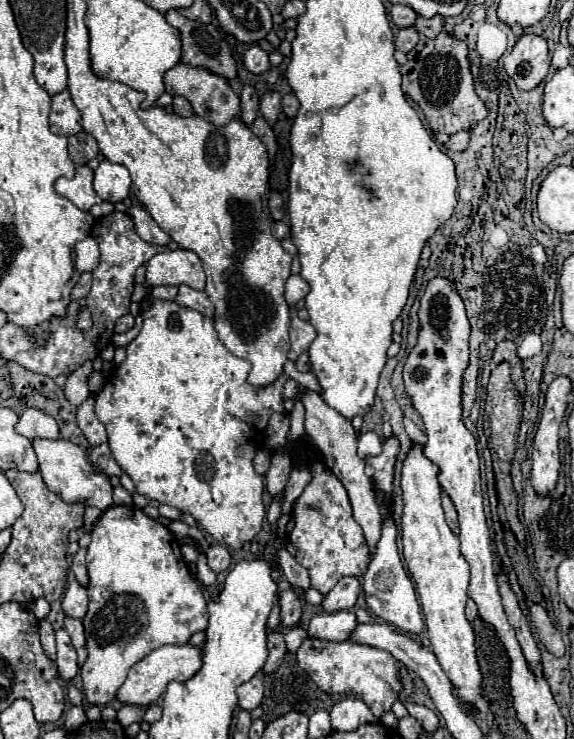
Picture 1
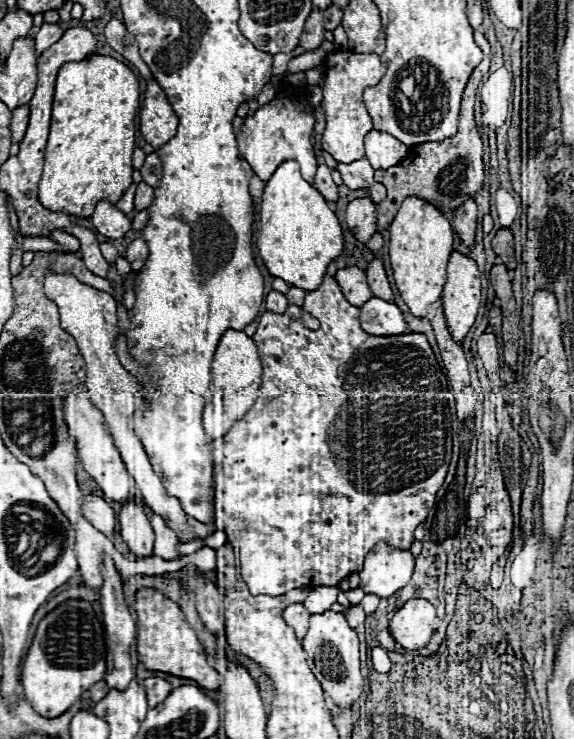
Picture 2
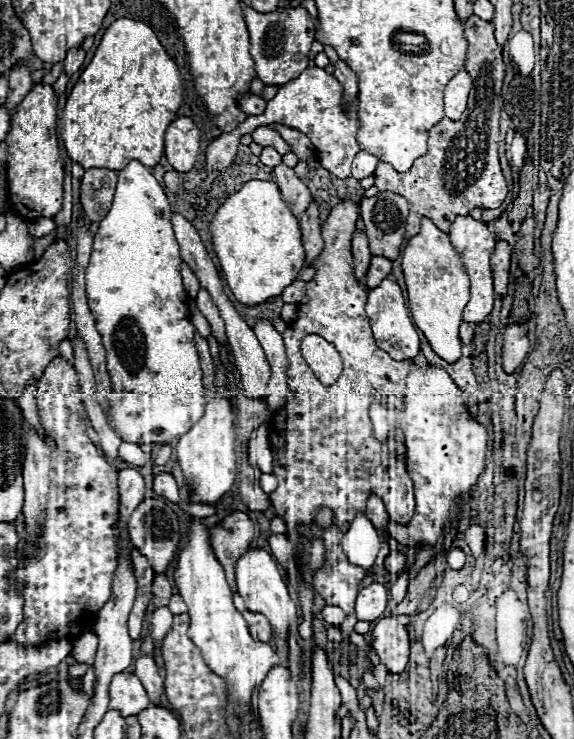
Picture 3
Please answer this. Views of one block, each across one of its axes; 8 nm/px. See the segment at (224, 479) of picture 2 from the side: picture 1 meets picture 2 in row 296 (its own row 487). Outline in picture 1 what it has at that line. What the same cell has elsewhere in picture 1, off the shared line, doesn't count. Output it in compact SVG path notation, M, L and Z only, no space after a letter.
M276 412L274 416L270 416L270 422L266 426L266 446L276 452L286 450L294 460L298 460L300 456L302 462L308 462L306 466L312 472L312 482L304 488L300 498L294 500L294 510L292 510L294 528L288 532L288 540L296 548L294 558L298 560L298 564L302 564L308 570L312 588L320 590L320 594L328 594L340 578L344 576L360 578L366 572L370 564L370 550L364 540L362 528L352 516L346 488L340 484L334 472L330 472L326 462L322 460L322 454L316 448L312 448L306 436L286 442L288 430L290 430L288 412Z

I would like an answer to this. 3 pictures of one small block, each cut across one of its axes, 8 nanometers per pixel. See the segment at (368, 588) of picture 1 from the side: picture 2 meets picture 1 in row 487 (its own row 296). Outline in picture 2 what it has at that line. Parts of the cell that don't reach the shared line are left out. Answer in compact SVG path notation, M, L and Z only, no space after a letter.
M376 296L360 306L360 324L374 336L396 336L406 332L406 322L400 308L394 302L386 302Z

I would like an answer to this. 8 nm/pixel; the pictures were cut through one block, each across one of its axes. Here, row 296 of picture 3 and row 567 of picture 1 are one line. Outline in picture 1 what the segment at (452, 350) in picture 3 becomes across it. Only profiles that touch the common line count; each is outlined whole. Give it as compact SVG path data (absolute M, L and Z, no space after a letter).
M412 446L408 452L408 458L404 460L402 468L402 490L404 490L404 516L402 516L402 546L404 546L404 560L412 574L412 580L416 584L416 592L422 604L422 612L426 618L426 634L432 646L432 652L438 658L438 664L450 678L458 698L462 704L470 706L470 712L474 714L474 702L482 696L482 672L476 658L476 646L474 646L474 630L470 622L464 616L466 600L468 600L468 582L470 582L470 568L464 556L460 554L460 542L458 536L450 530L450 526L444 520L444 512L440 506L440 484L438 484L438 466L432 464L424 452L422 446Z

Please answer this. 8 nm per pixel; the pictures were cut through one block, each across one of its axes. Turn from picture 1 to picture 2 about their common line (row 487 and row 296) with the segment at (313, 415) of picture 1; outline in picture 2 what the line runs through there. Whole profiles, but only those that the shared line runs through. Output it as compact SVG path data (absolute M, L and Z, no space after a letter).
M356 266L338 270L336 272L336 282L338 282L344 298L354 306L362 306L362 302L372 298L372 292L366 284L366 274Z

